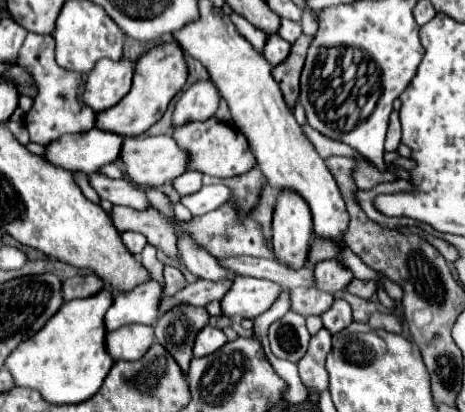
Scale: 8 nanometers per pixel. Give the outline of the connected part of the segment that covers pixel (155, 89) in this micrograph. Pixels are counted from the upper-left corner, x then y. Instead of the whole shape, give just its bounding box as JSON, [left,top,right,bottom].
[97,42,187,136]

